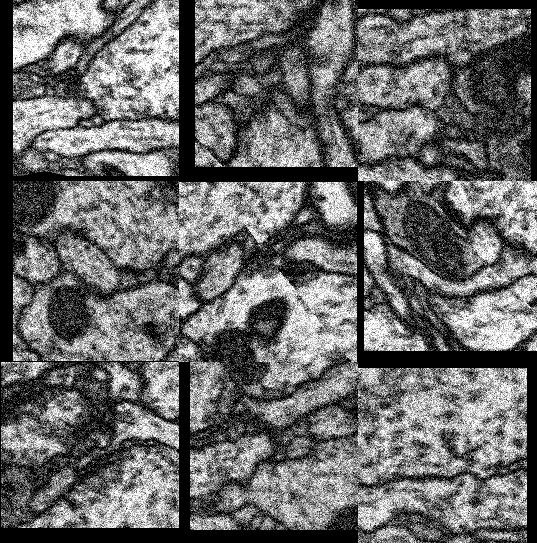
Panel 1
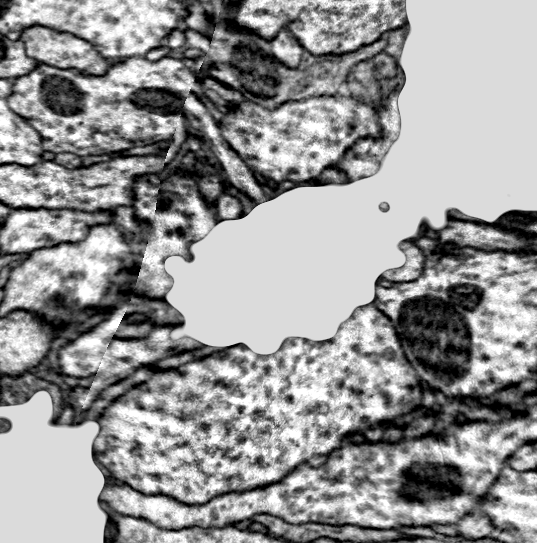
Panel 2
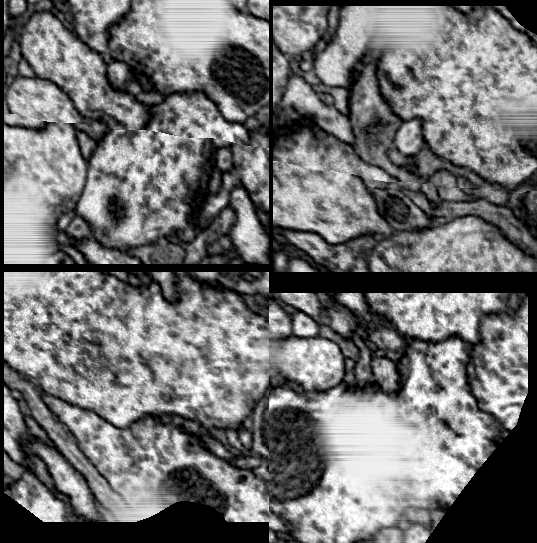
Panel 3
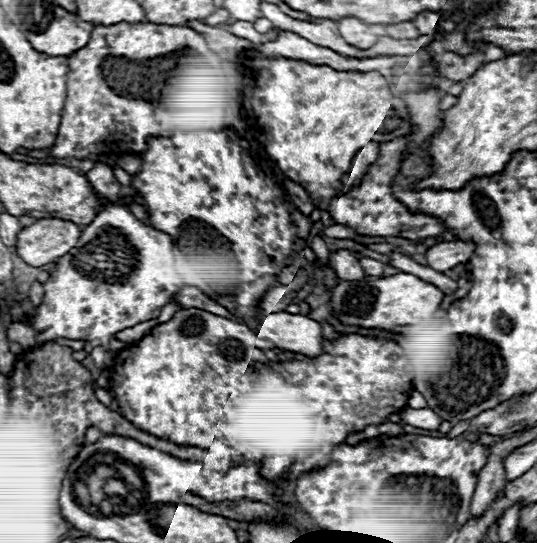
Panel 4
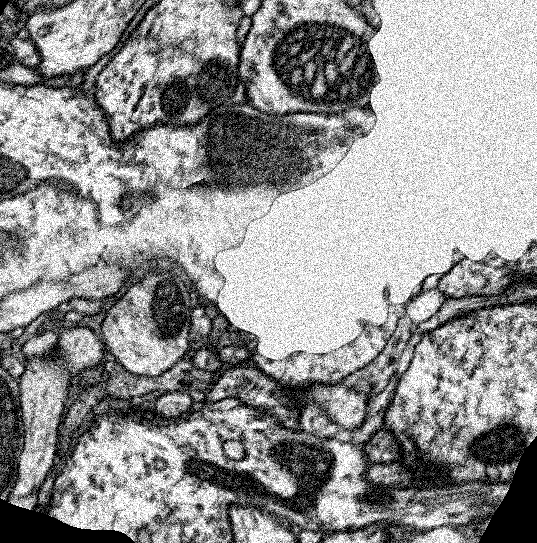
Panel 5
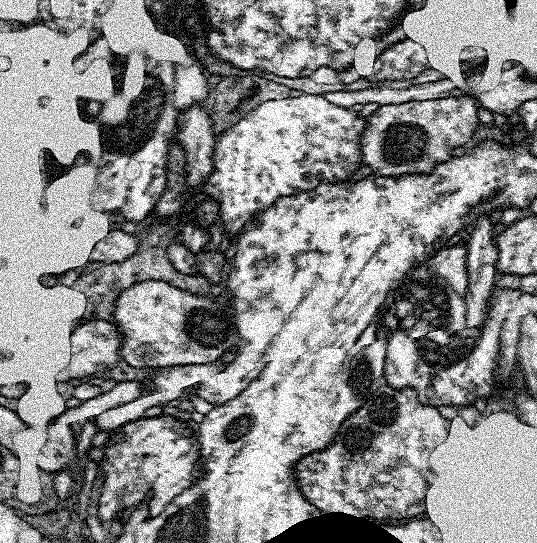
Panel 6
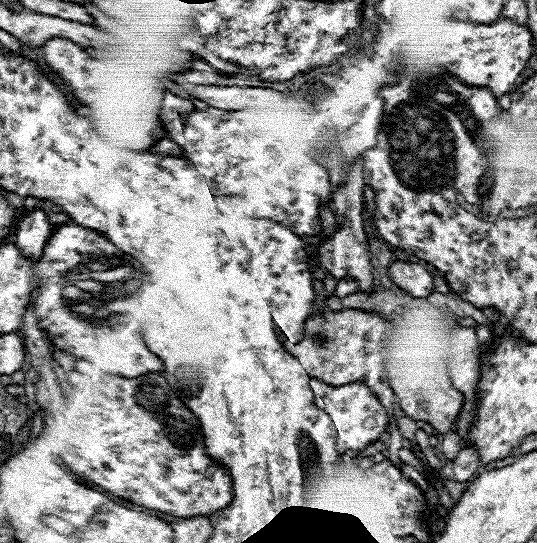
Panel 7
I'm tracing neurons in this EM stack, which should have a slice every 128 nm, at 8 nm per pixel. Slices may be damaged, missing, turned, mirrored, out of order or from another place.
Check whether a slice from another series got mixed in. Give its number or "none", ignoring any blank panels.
none

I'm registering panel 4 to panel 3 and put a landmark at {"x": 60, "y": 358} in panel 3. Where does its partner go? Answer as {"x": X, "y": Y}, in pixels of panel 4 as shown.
{"x": 254, "y": 462}

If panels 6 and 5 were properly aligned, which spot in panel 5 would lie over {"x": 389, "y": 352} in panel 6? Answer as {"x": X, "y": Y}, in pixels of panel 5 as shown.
{"x": 257, "y": 104}

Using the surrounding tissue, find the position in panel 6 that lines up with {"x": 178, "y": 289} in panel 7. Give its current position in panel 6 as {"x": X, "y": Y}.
{"x": 341, "y": 308}

